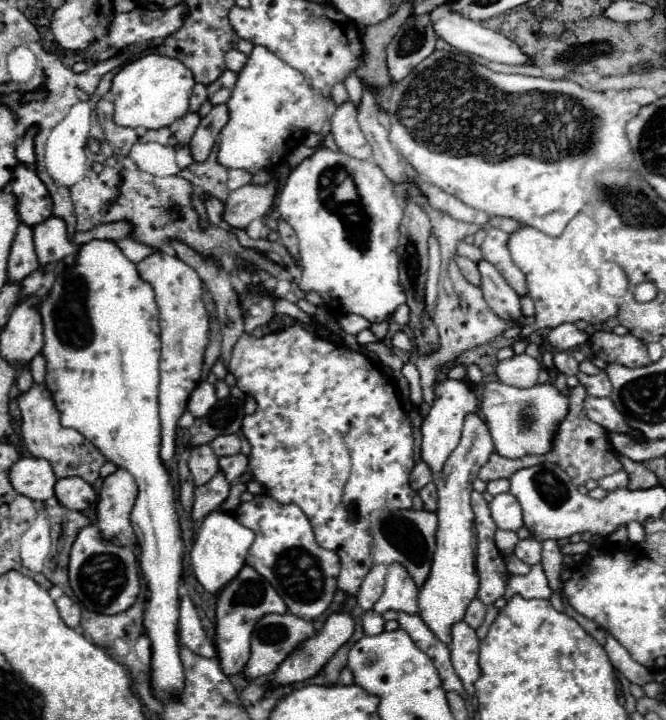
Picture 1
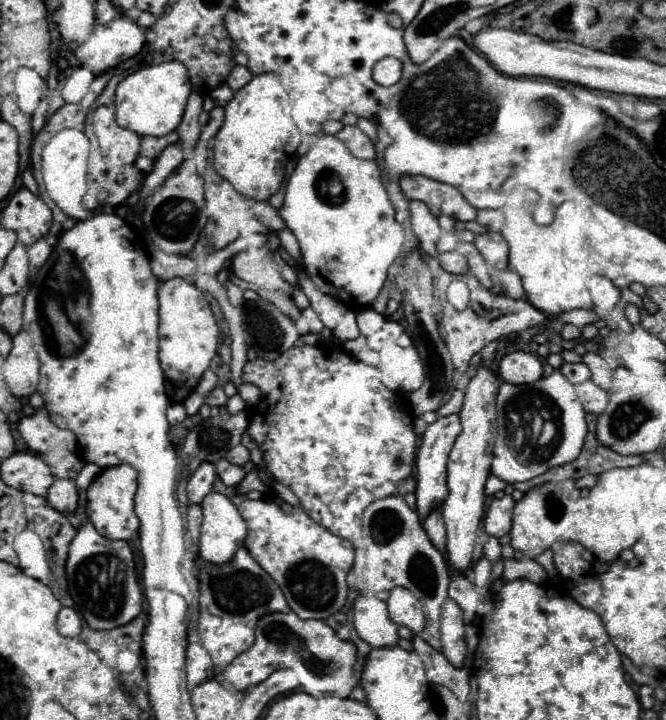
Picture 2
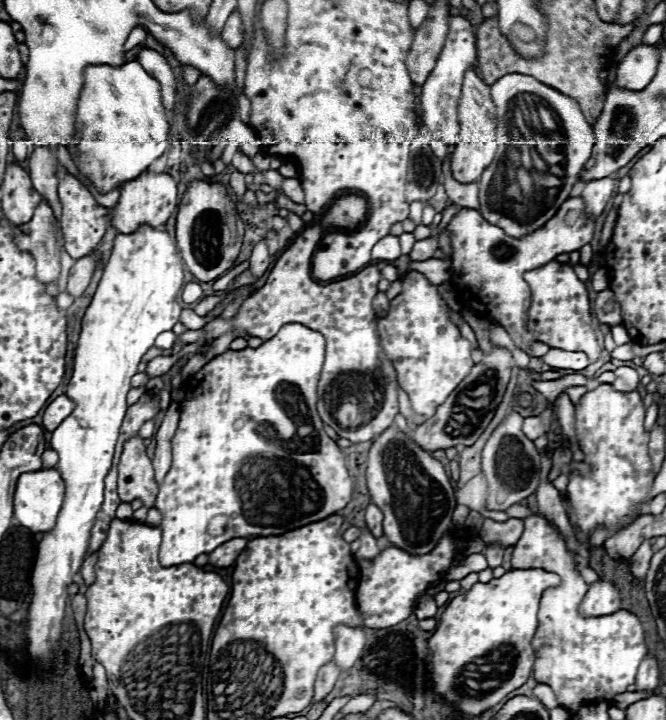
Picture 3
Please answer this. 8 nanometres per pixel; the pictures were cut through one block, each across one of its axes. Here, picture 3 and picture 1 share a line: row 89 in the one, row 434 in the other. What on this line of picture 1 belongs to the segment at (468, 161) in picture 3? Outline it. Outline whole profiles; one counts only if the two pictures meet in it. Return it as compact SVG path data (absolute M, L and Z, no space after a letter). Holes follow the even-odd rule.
M478 414L466 416L462 440L456 450L448 456L440 474L436 474L438 488L438 530L436 530L436 552L432 558L432 570L426 582L420 588L418 608L424 624L434 632L434 636L450 644L452 642L452 626L460 622L466 614L466 608L478 594L478 574L476 574L476 532L474 532L474 514L470 506L472 482L478 476L478 470L490 454L494 452L494 444L486 424L478 418Z

